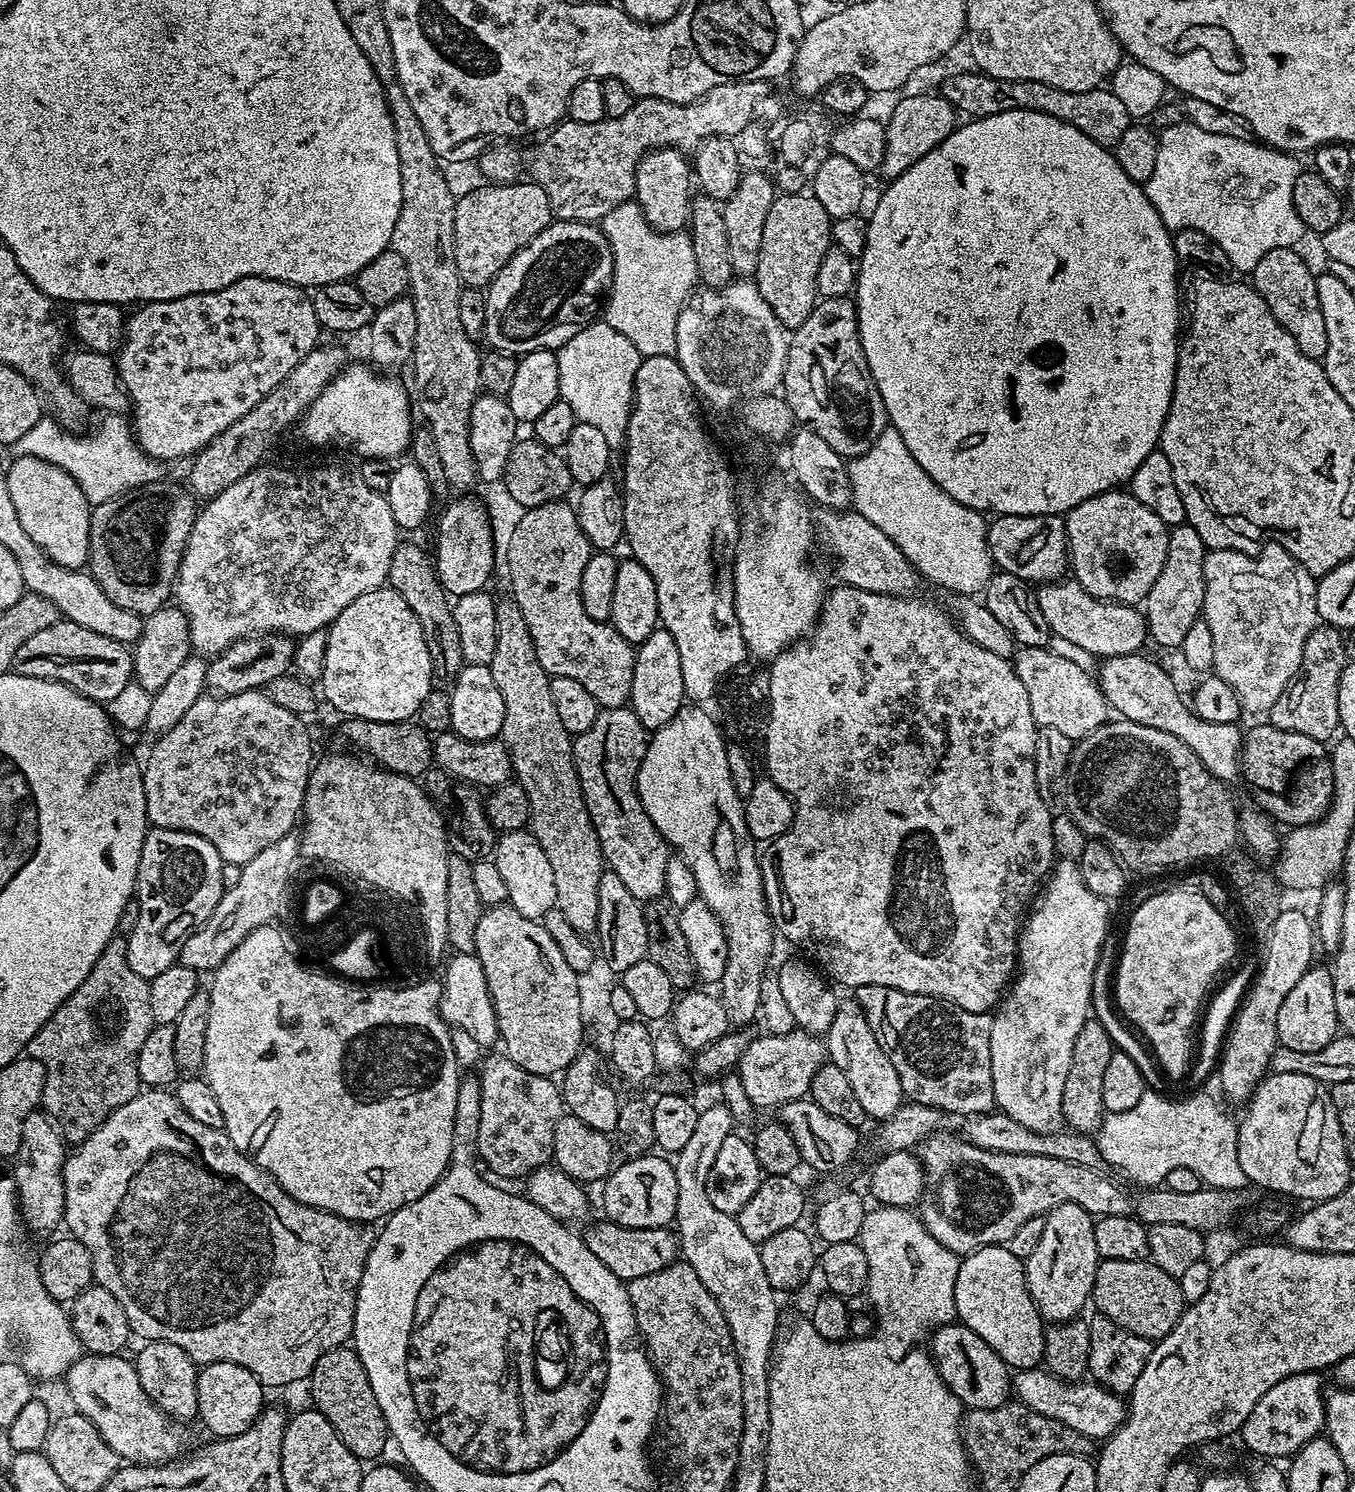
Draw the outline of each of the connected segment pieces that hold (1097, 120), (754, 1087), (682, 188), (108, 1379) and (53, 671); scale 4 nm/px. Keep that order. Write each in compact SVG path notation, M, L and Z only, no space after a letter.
M976 70L971 71L956 72L953 76L946 77L938 88L939 95L945 96L956 107L957 113L964 115L965 112L965 117L979 118L990 114L1002 114L1006 110L1014 110L1015 108L1018 110L1034 110L1038 114L1050 114L1050 118L1058 118L1062 122L1082 130L1082 134L1094 138L1099 144L1105 146L1115 145L1116 140L1122 138L1122 134L1126 134L1126 130L1130 126L1130 117L1126 108L1122 106L1121 99L1116 98L1107 87L1101 86L1089 92L1071 92L1070 90L1058 90L1058 86L1046 86L1046 82L999 80L993 76L983 75Z
M797 1030L763 1034L749 1039L738 1065L740 1088L756 1108L779 1109L786 1102L805 1099L812 1091L814 1074L826 1063L826 1044L819 1035Z
M653 148L641 158L636 171L634 200L646 214L646 222L650 222L652 228L660 232L679 232L687 229L693 199L694 168L685 153L677 148Z
M81 1355L66 1373L71 1407L94 1422L102 1438L106 1438L110 1450L114 1450L121 1461L145 1466L175 1461L181 1452L180 1436L172 1429L173 1421L161 1412L146 1390L142 1390L135 1363L124 1359L123 1355Z
M63 618L54 622L54 626L46 626L46 630L38 630L38 634L26 638L18 654L14 654L11 671L19 676L69 684L78 694L97 702L118 698L118 694L122 694L134 680L132 654L125 645L102 638L102 634L94 634L94 630L86 630L86 626L78 626Z

